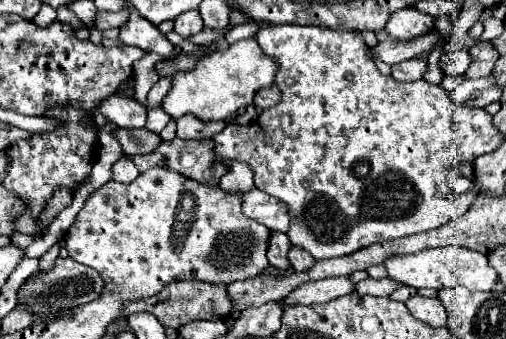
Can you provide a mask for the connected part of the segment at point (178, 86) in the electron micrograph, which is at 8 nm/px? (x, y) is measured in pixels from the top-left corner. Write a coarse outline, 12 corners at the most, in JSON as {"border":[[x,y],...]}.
{"border":[[255,38],[177,72],[163,108],[227,120],[269,88],[277,62]]}

